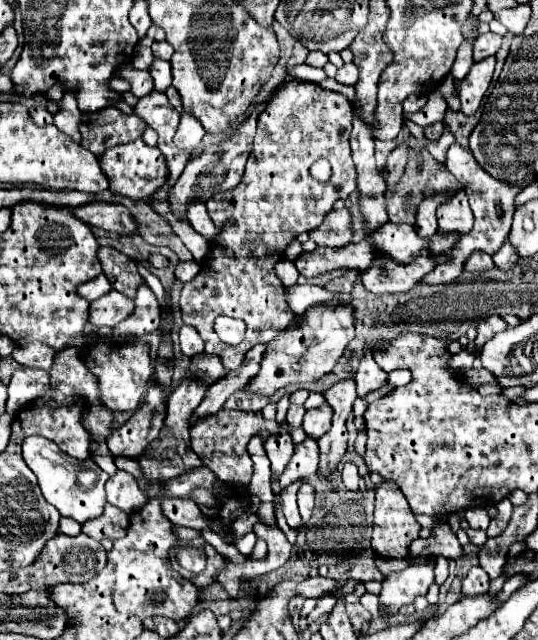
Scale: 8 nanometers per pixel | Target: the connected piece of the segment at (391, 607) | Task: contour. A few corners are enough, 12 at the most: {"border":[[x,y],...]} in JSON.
{"border":[[435,556],[387,576],[379,594],[383,616],[413,604],[433,582]]}

